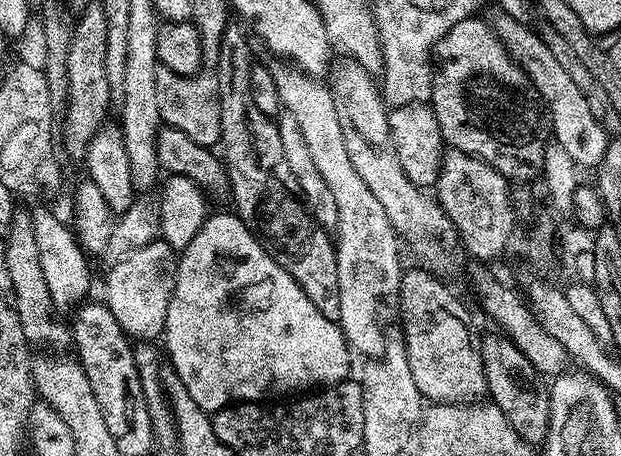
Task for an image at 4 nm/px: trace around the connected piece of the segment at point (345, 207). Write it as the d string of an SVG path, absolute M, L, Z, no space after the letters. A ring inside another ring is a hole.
M285 63L276 67L274 81L278 85L284 112L290 113L299 123L304 142L338 208L335 230L340 313L338 325L356 354L359 352L368 360L389 361L389 357L397 353L399 343L389 341L386 345L379 323L379 305L382 299L396 300L400 294L403 264L398 259L399 238L387 219L387 211L383 211L375 195L367 191L367 183L363 183L355 167L351 167L351 159L347 159L345 133L341 129L341 120L333 107L333 96L329 94L328 88L322 82L320 85L316 76Z

